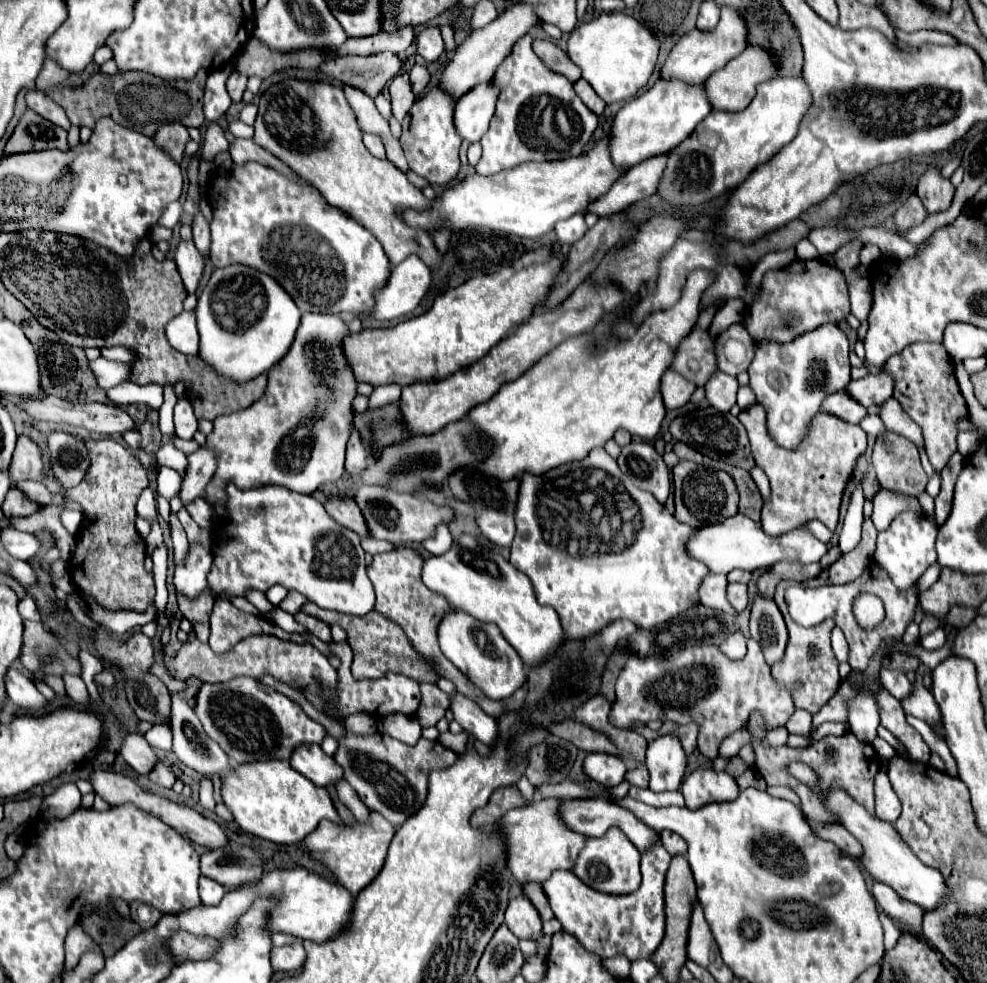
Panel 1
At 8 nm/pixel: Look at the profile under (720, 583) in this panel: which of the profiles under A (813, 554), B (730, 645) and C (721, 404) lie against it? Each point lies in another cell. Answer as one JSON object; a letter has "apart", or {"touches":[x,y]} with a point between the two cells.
{"A":{"touches":[717,573]},"B":"apart","C":"apart"}

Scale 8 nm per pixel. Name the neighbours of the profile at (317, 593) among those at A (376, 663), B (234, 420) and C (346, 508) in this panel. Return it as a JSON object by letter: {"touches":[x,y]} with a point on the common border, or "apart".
{"A":{"touches":[339,611]},"B":{"touches":[262,486]},"C":{"touches":[338,522]}}

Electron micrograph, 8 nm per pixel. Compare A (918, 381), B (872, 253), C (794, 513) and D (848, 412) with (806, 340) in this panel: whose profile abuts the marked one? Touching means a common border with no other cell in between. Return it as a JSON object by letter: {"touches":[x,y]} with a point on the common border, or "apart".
{"A":"apart","B":"apart","C":{"touches":[770,434]},"D":{"touches":[830,394]}}

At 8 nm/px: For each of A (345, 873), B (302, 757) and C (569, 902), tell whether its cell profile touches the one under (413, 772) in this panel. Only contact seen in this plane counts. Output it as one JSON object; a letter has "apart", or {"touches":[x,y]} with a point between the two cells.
{"A":{"touches":[384,817]},"B":{"touches":[339,767]},"C":"apart"}

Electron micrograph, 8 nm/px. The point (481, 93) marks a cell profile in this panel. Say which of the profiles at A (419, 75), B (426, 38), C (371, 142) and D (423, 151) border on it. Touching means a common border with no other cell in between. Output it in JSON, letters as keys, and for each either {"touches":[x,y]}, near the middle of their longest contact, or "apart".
{"A":"apart","B":"apart","C":"apart","D":{"touches":[453,121]}}

